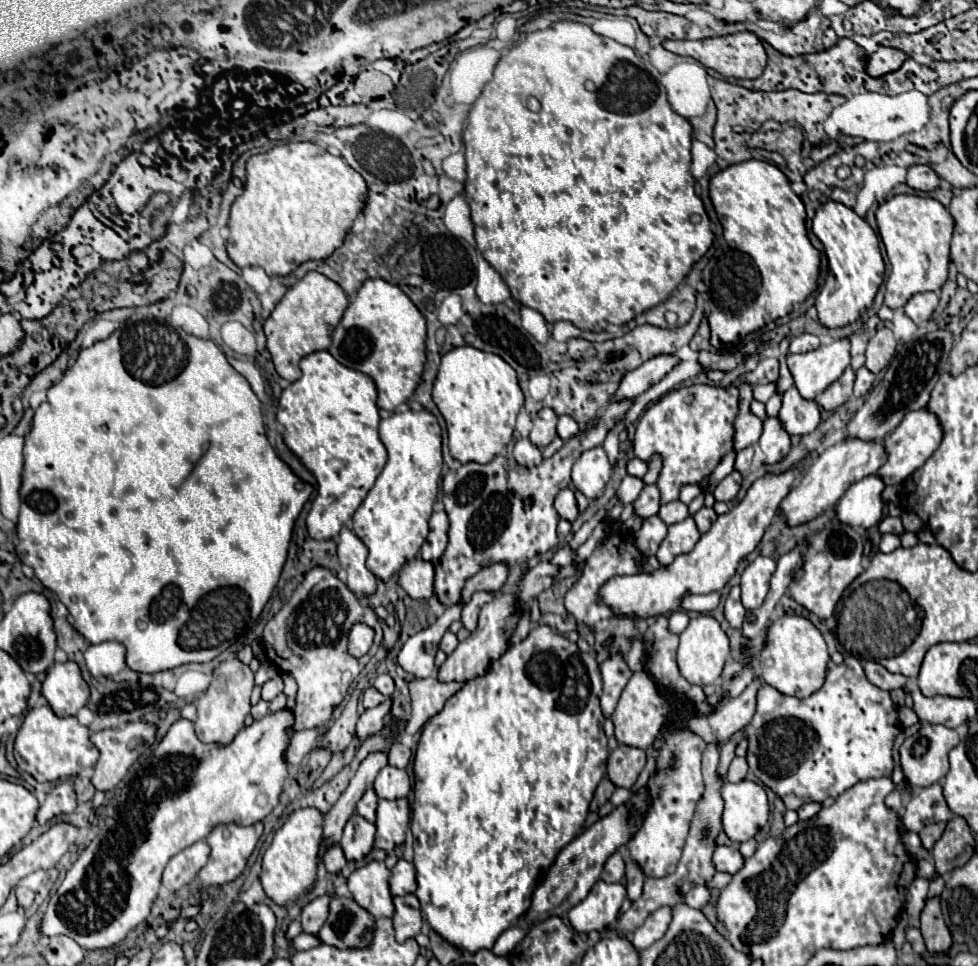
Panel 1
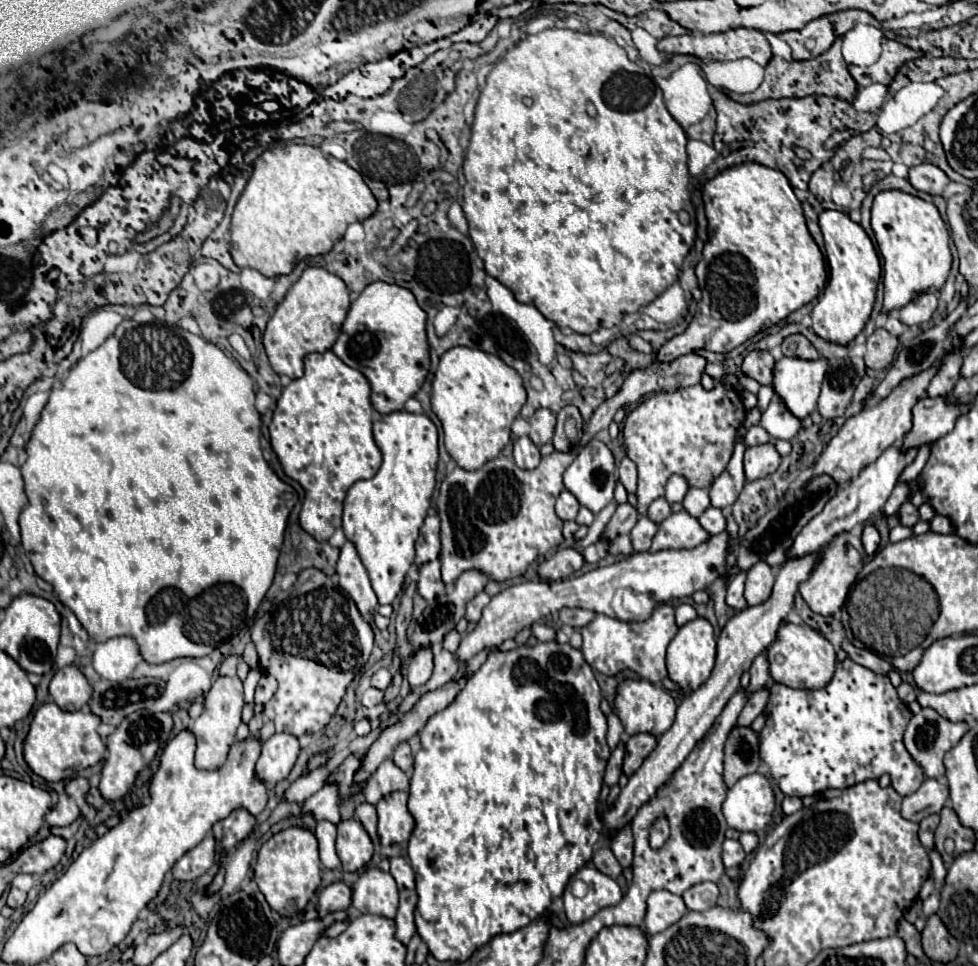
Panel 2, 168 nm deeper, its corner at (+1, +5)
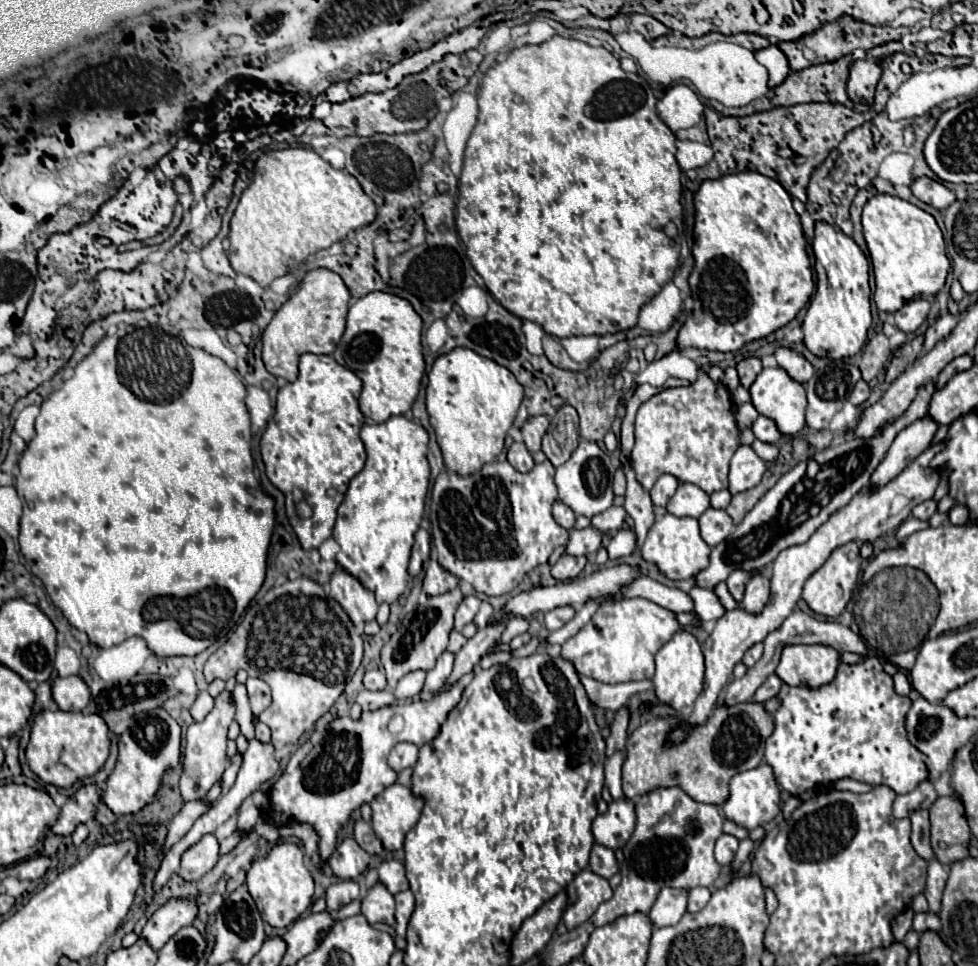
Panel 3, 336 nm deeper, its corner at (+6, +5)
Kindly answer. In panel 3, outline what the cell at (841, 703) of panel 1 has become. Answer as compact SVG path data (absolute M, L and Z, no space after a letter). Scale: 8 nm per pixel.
M868 656L864 662L858 664L842 662L838 666L836 678L820 688L792 688L788 684L782 684L778 698L780 708L772 716L774 732L766 740L764 758L766 764L772 766L776 782L792 796L800 796L816 784L836 782L842 778L852 778L870 786L884 784L896 794L906 794L928 778L924 754L918 748L914 748L906 738L904 716L910 710L912 702L910 698L894 694L892 678L884 672L876 656Z

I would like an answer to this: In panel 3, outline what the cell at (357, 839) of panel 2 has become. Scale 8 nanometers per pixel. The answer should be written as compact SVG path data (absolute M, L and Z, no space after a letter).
M352 836L344 838L334 850L334 854L328 858L330 868L340 880L358 878L368 868L368 862L370 862L370 856L358 846L358 842Z

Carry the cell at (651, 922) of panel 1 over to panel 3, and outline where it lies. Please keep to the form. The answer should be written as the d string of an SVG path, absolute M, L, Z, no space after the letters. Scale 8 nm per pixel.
M662 888L648 918L656 928L678 924L686 912L688 892L678 888Z

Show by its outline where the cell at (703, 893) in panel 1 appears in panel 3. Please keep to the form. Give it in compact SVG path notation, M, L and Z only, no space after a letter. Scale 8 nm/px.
M694 888L694 890L690 890L688 892L688 912L698 912L698 910L702 910L702 906L706 906L708 904L708 900L710 900L710 890L708 888Z

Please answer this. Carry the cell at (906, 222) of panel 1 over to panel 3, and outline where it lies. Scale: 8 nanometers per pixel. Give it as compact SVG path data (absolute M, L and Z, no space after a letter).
M876 194L864 206L862 228L864 228L864 238L866 238L868 252L870 252L872 266L874 266L874 280L876 280L874 302L880 312L896 312L906 304L906 300L912 300L920 294L934 296L944 288L950 262L946 256L946 244L944 244L942 232L932 214L924 212L922 208L918 208L898 196Z

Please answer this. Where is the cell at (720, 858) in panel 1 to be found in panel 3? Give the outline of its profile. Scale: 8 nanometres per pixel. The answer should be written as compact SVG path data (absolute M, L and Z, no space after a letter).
M722 834L716 842L716 862L720 866L728 866L734 860L736 850L738 850L738 840L734 836Z

